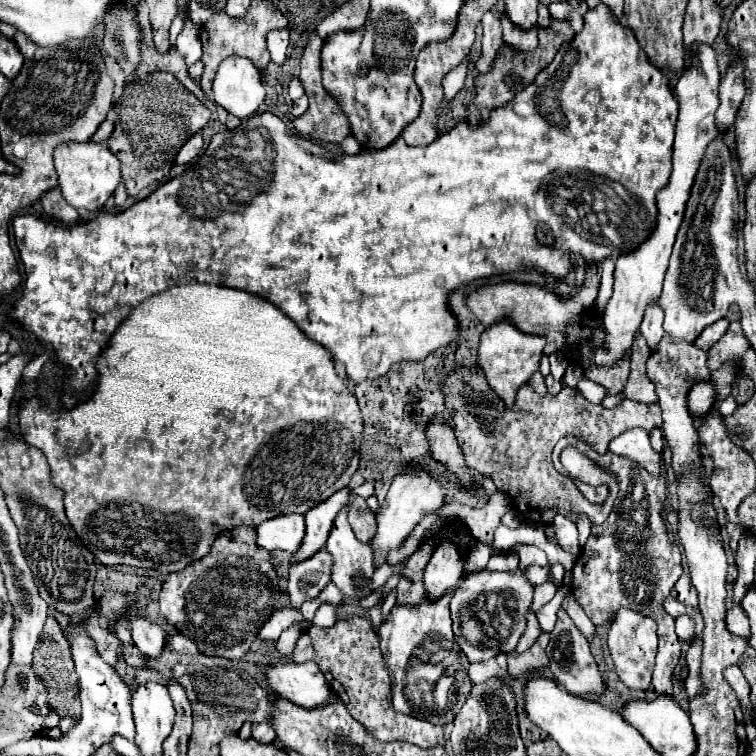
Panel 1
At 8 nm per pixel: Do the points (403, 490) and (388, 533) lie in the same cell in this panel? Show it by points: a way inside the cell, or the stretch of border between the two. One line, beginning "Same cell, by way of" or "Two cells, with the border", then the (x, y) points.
Same cell, by way of (401, 512)

